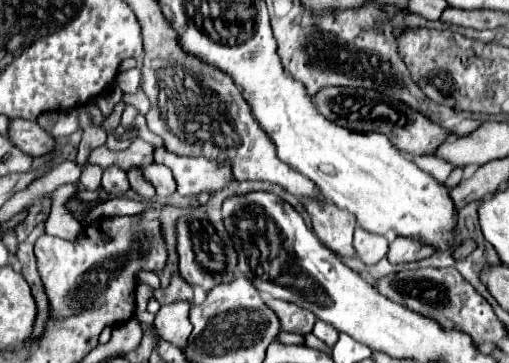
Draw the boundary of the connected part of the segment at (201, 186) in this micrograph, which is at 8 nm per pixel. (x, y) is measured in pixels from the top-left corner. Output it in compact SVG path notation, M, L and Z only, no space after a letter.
M165 148L155 150L155 160L167 164L173 170L177 182L177 194L193 196L199 192L219 192L233 178L229 164L215 164L207 158L185 158L177 156Z

